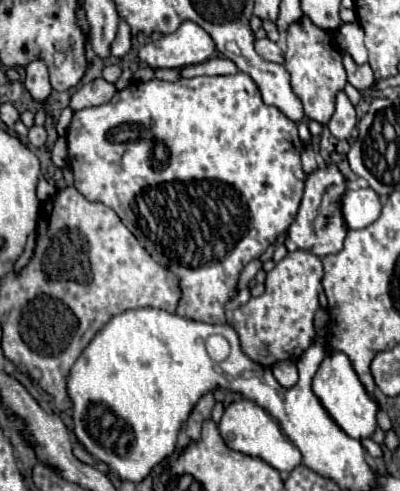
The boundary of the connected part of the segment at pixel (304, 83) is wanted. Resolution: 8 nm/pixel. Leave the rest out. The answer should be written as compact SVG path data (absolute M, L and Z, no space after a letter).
M306 15L300 21L290 23L286 29L288 37L288 51L286 51L286 69L292 77L292 89L300 97L304 105L304 113L308 119L314 119L326 125L334 113L336 93L344 91L346 87L346 69L342 65L342 51L334 41L332 31L318 29Z

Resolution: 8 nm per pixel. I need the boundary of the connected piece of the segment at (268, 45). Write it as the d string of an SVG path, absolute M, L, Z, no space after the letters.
M258 39L256 41L256 53L264 61L272 61L272 63L282 63L284 61L282 49L274 41L270 41L270 39Z

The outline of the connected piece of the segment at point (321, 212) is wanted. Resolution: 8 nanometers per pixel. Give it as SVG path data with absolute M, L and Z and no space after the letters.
M328 165L324 169L316 169L314 173L310 173L306 177L306 187L304 187L304 197L302 197L302 205L298 209L298 217L296 221L288 227L288 239L286 239L286 247L288 251L310 251L316 257L326 257L330 253L338 253L342 249L344 237L346 237L346 225L342 219L342 211L340 211L340 199L346 191L346 179L342 177L342 173Z

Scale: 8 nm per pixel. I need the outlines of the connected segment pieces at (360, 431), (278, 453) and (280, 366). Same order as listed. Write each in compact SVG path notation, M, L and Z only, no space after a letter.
M332 351L328 357L324 357L324 361L320 363L320 367L314 375L312 389L314 389L316 397L320 399L320 403L324 405L324 409L330 413L330 417L338 423L338 427L342 431L346 431L352 439L372 437L374 429L378 427L376 413L378 413L380 407L378 407L376 399L366 391L362 381L358 379L358 375L356 375L350 359L346 357L346 353Z
M240 399L240 401L230 403L222 415L218 429L230 449L252 455L252 457L260 457L262 461L266 461L278 471L290 473L302 463L302 453L298 451L298 447L292 441L288 441L288 437L280 431L278 423L250 399Z
M292 361L276 363L276 365L272 367L272 373L274 373L274 377L276 377L284 387L294 385L294 381L296 381L296 365L294 365Z

